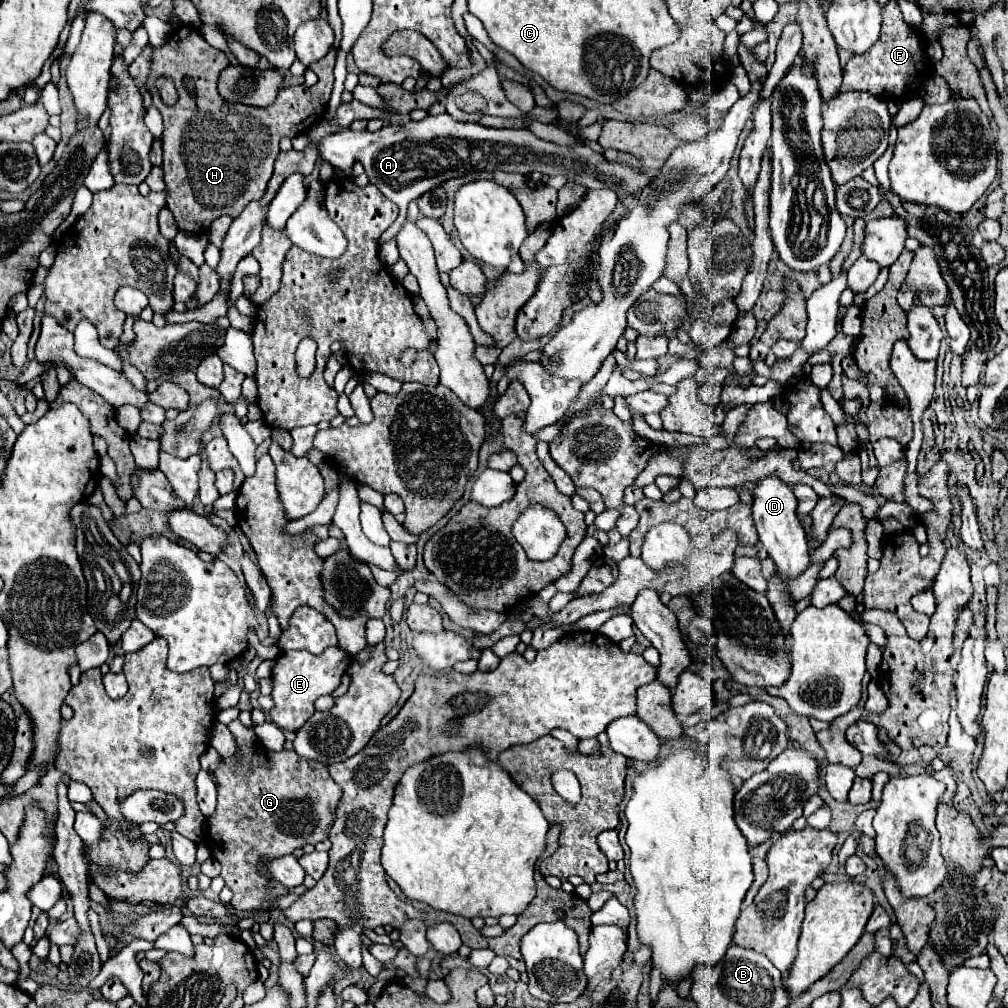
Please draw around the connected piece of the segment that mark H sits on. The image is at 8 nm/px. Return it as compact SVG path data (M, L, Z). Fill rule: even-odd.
M177 27L167 43L163 47L153 47L151 53L151 73L149 81L145 85L145 89L151 92L153 99L153 107L159 109L163 123L165 123L165 131L163 131L163 179L167 185L167 207L171 209L171 213L175 215L175 223L179 227L179 231L209 231L209 225L221 217L221 215L229 215L229 217L237 217L251 201L257 201L263 197L265 189L267 189L267 181L271 179L273 173L273 163L279 155L279 141L286 136L293 138L298 134L297 126L305 123L305 129L313 125L313 121L317 121L321 117L321 113L325 113L325 107L329 103L331 97L331 89L333 89L333 67L335 67L335 49L331 49L331 53L327 57L323 57L321 61L312 63L309 68L317 70L319 81L305 89L305 87L283 87L279 91L279 97L275 99L273 105L269 107L247 107L247 105L227 105L219 95L217 95L217 79L219 73L227 67L227 57L223 51L213 49L199 31L195 31L193 27ZM159 75L169 75L175 81L177 93L179 93L179 101L173 107L167 107L159 101L159 93L154 87L154 82Z

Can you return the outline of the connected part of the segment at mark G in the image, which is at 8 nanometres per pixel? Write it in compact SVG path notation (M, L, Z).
M239 719L231 721L229 729L235 737L238 749L231 757L221 759L221 765L215 771L215 783L219 791L217 811L215 817L209 817L205 821L205 833L211 841L213 857L223 867L221 877L225 879L225 885L233 891L231 905L237 911L275 911L275 899L287 895L289 889L267 875L267 863L271 859L291 855L295 849L303 849L307 843L317 845L319 841L327 839L325 831L329 833L333 825L335 807L341 799L341 787L331 779L327 765L319 761L307 761L295 751L287 749L279 753L262 749L253 729L245 727Z

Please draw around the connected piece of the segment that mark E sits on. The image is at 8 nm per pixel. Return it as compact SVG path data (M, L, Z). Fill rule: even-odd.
M339 647L325 649L325 653L321 655L311 655L307 651L291 651L291 653L283 651L273 669L275 689L271 697L275 701L275 707L269 711L271 721L279 729L299 731L301 725L313 715L315 699L321 695L329 695L339 687L339 681L347 671L347 665L349 665L349 655L343 653L343 649Z

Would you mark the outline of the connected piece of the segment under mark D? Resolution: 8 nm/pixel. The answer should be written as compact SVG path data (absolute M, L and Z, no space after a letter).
M767 475L755 483L751 513L759 541L767 549L769 557L775 561L779 573L789 575L789 579L795 579L799 573L803 573L809 567L809 545L805 539L805 529L795 509L797 509L797 499L793 495L793 489L777 475Z

